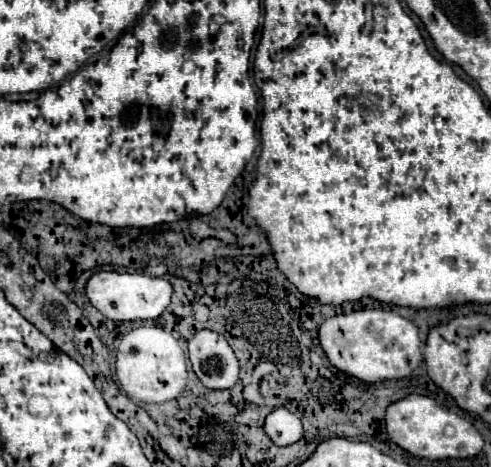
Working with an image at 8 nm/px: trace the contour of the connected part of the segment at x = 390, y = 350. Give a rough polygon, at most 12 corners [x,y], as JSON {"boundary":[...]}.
{"boundary":[[392,310],[328,318],[332,366],[366,384],[418,368],[418,328]]}

